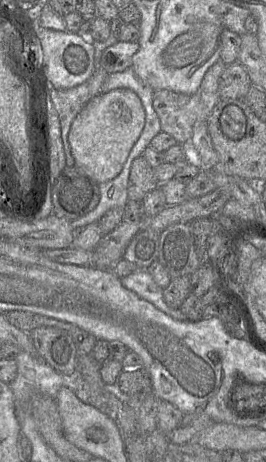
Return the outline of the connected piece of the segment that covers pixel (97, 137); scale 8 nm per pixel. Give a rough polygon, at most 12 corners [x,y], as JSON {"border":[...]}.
{"border":[[138,95],[93,97],[71,124],[75,166],[114,179],[145,125]]}

